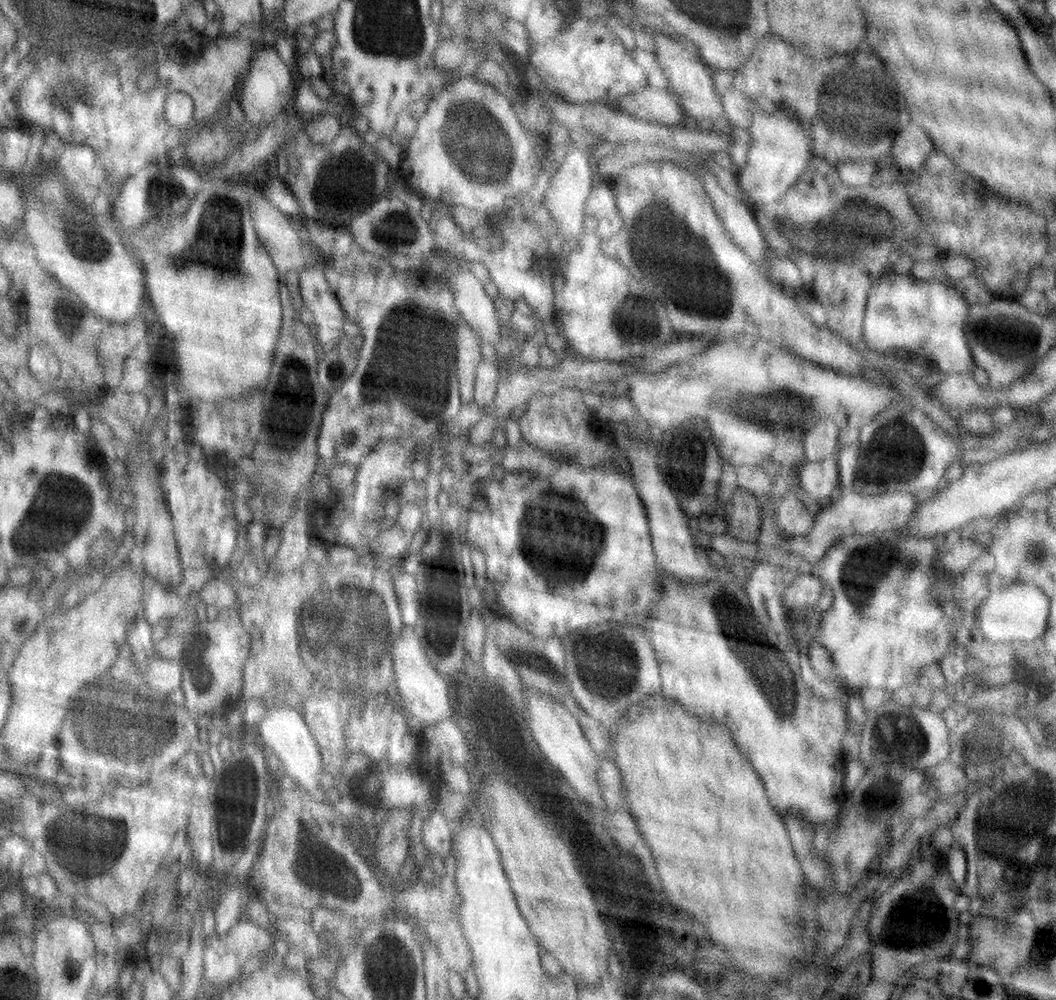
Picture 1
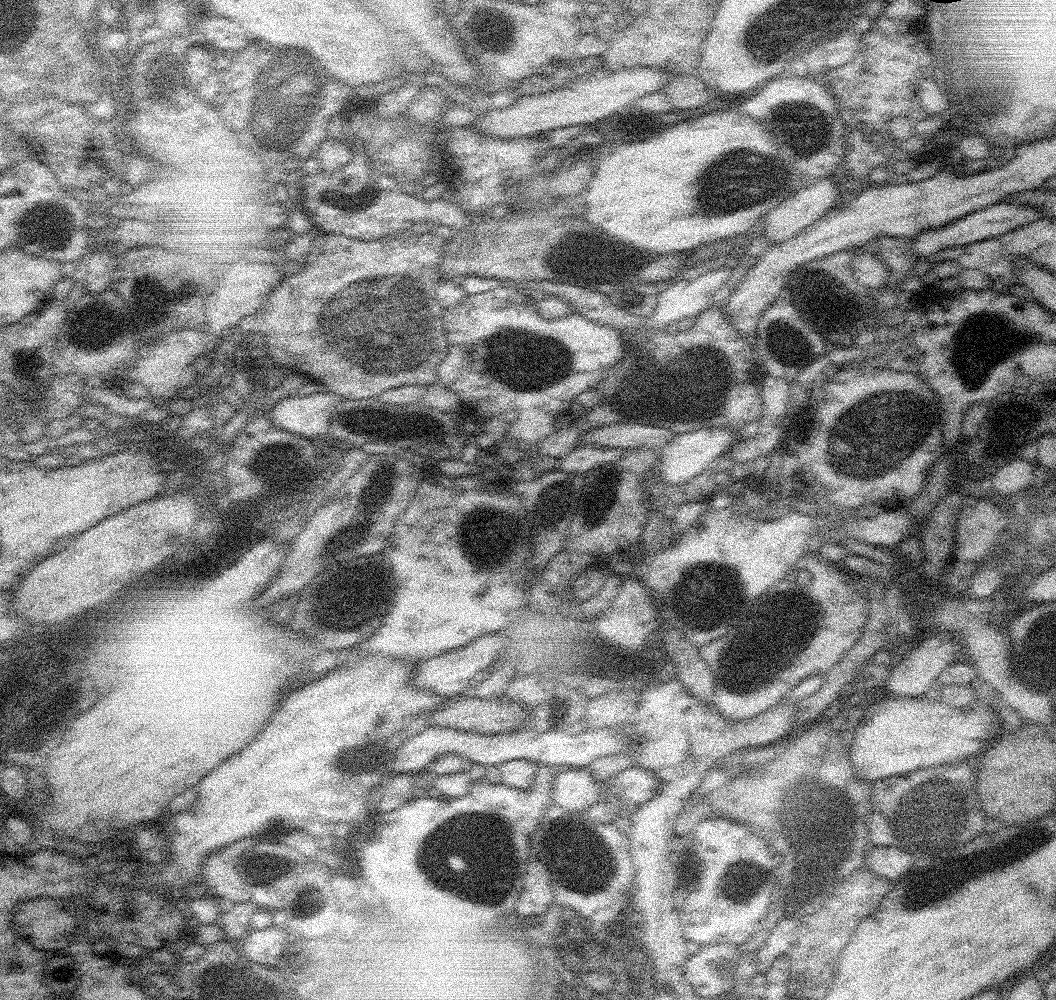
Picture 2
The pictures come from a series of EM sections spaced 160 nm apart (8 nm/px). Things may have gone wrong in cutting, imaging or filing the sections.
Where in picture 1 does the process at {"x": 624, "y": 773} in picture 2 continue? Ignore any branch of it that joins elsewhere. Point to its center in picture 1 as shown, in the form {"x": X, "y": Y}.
{"x": 821, "y": 441}

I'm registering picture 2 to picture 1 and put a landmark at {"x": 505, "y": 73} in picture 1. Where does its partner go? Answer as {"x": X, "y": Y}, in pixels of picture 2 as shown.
{"x": 953, "y": 454}

